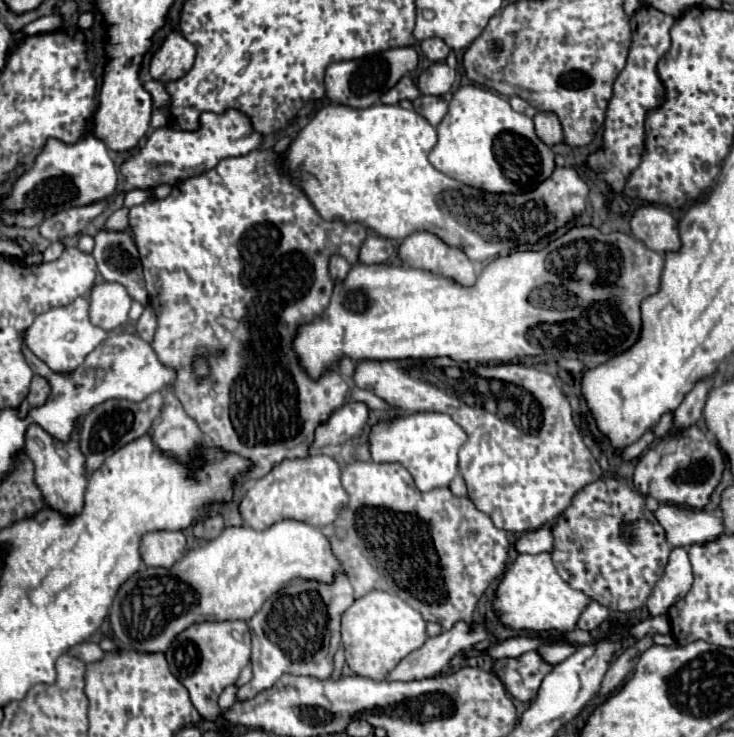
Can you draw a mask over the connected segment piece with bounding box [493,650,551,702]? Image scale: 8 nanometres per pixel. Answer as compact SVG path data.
M533 650L533 652L525 652L519 658L497 660L493 672L501 678L501 682L505 684L507 692L513 698L527 702L535 698L539 684L543 676L551 672L551 666L545 664L541 656Z

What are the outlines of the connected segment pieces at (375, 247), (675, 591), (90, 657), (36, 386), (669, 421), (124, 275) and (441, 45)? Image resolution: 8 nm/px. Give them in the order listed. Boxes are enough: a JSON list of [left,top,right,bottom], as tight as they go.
[[359,234,395,264],[647,548,693,616],[67,642,103,664],[19,376,51,416],[653,412,673,438],[93,232,149,306],[421,38,449,62]]

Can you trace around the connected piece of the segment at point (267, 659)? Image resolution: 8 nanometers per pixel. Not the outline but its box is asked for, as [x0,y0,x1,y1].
[237,576,353,700]

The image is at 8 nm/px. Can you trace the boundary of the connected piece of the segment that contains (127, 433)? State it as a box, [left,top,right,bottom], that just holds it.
[79,394,163,476]

